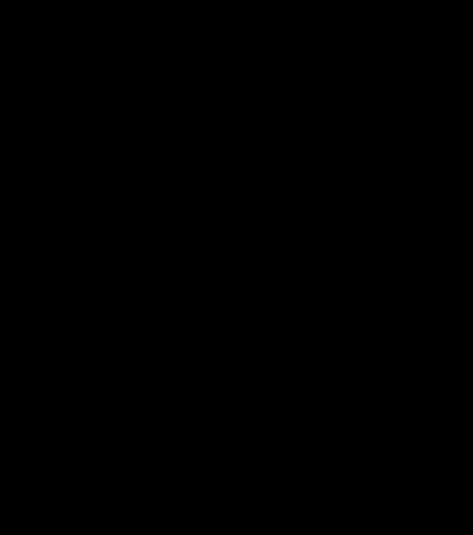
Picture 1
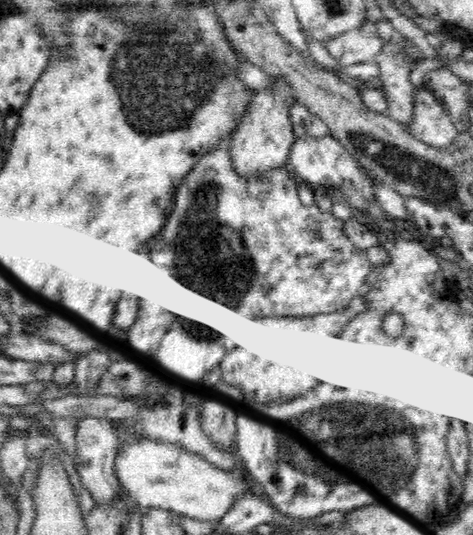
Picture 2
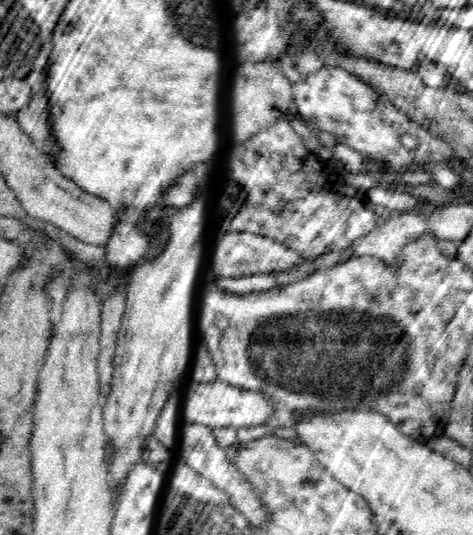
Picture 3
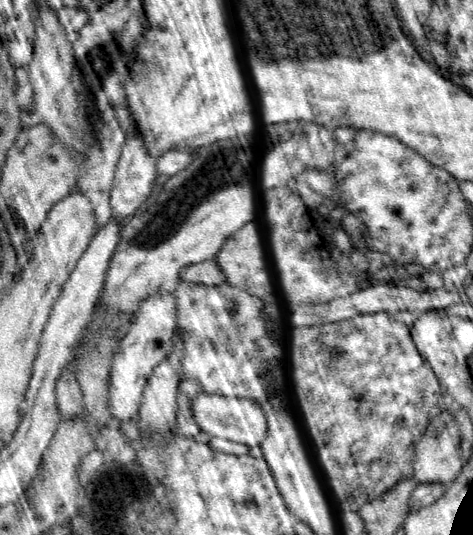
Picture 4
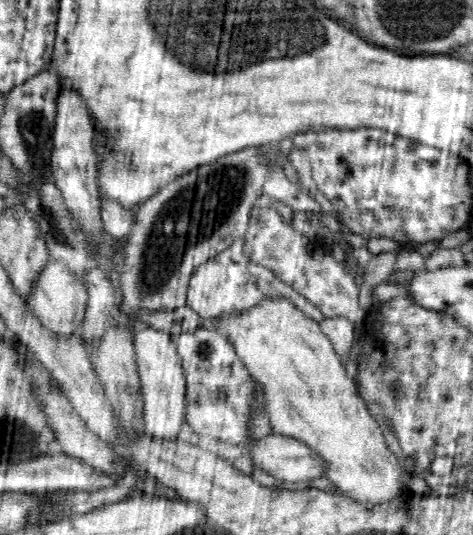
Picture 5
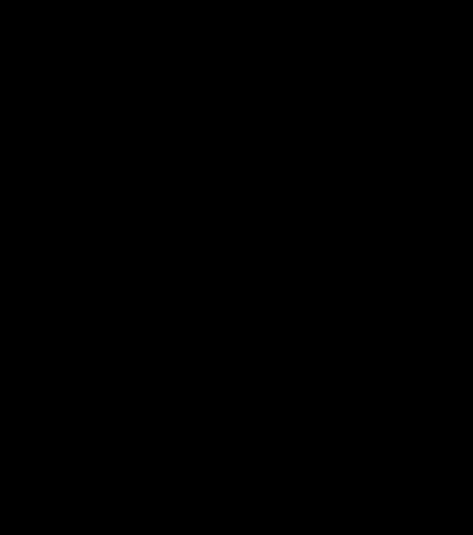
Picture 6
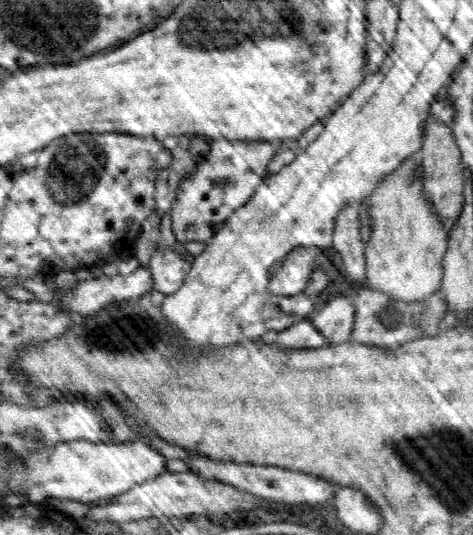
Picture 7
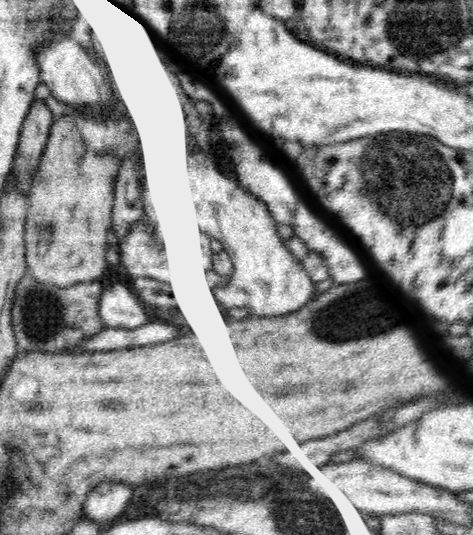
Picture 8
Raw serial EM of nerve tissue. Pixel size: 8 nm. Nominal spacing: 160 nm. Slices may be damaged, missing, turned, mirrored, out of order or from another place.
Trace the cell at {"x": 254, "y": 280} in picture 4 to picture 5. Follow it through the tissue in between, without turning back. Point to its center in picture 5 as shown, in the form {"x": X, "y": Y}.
{"x": 229, "y": 284}

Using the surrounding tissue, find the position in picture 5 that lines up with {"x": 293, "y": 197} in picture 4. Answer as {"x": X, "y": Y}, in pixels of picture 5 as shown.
{"x": 288, "y": 200}

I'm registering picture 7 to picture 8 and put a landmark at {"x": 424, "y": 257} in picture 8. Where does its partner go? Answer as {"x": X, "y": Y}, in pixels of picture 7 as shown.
{"x": 41, "y": 244}

